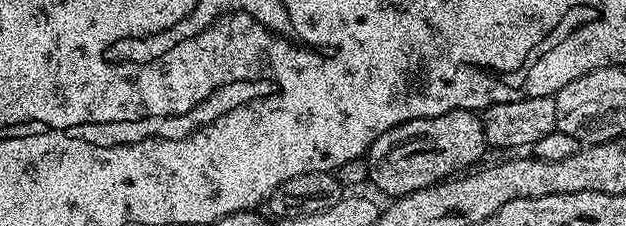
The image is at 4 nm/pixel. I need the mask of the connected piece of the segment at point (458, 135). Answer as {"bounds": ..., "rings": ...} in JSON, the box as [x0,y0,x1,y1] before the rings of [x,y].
{"bounds":[367,109,487,198],"rings":[[[456,109],[447,111],[447,115],[411,119],[375,139],[367,154],[368,184],[386,193],[386,198],[406,197],[409,193],[435,185],[476,166],[476,161],[485,152],[487,146],[483,123],[472,109]]]}

